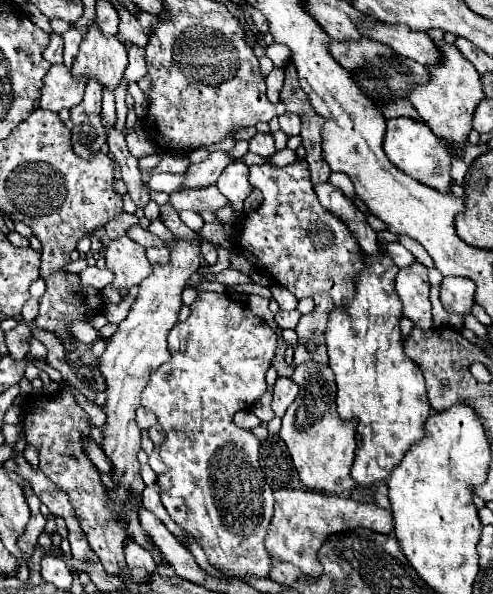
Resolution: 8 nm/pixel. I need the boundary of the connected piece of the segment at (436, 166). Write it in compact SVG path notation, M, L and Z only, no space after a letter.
M398 117L398 119L388 119L386 121L386 135L384 135L384 153L388 159L396 165L402 167L404 173L410 177L418 179L420 183L434 187L438 191L450 191L450 153L446 151L444 145L436 139L436 135L430 131L426 123L408 119L408 117Z

